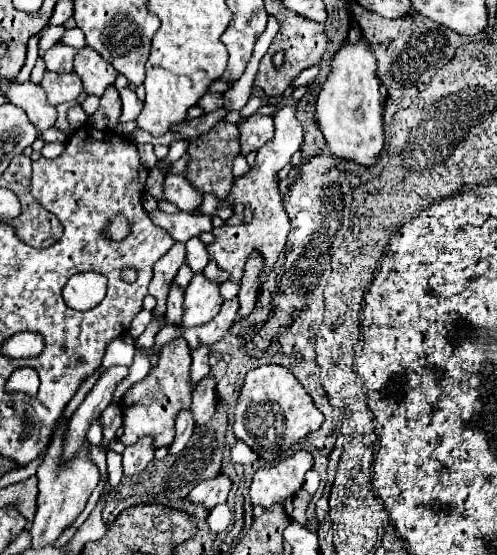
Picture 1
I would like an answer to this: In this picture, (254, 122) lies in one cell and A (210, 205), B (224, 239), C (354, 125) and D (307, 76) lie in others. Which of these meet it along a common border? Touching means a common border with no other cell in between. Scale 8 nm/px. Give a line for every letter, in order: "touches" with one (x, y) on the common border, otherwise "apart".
A: apart
B: touches (272, 134)
C: apart
D: apart

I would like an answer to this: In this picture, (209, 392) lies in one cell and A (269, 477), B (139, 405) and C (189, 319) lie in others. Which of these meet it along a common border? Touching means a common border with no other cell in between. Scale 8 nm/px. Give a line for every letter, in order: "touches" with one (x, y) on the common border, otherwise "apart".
A: apart
B: touches (191, 396)
C: apart

